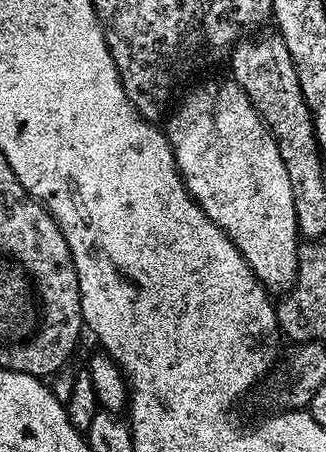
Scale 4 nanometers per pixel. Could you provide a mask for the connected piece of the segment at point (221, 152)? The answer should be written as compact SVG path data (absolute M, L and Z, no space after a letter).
M227 82L208 83L205 87L200 87L197 91L190 92L181 101L176 115L169 114L167 116L167 119L169 118L168 127L166 126L168 144L172 146L172 152L176 158L176 167L180 171L181 177L184 178L184 184L192 195L193 201L204 210L206 217L210 217L210 221L214 221L214 225L218 225L218 229L222 229L226 233L226 237L230 237L230 241L234 241L234 245L244 254L250 269L256 274L258 281L263 287L267 287L269 292L272 293L276 293L276 291L287 293L296 281L298 253L300 252L300 244L302 242L302 236L296 224L296 214L294 213L294 193L290 193L290 177L286 174L286 165L282 161L282 153L278 153L276 139L264 124L264 120L260 118L259 113L254 109L250 97L246 97L246 93L236 82Z

